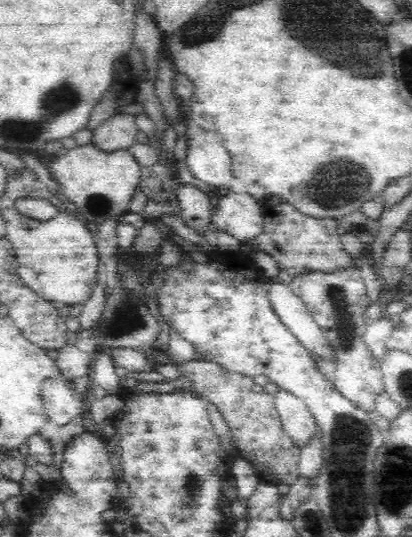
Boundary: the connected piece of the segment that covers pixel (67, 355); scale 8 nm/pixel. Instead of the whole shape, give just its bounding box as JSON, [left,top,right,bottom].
[57,344,94,385]

